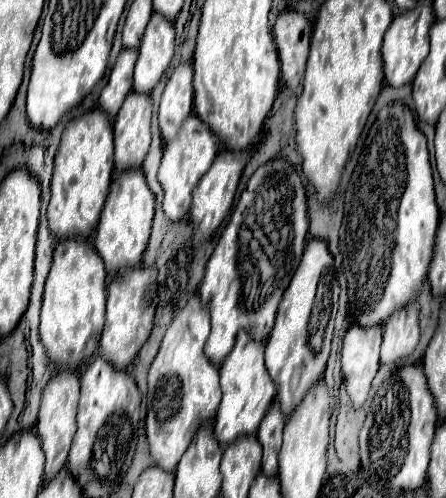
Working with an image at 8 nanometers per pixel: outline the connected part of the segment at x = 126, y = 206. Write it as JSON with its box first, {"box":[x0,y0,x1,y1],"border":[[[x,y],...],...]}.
{"box":[95,168,155,276],"border":[[[133,168],[133,172],[121,172],[113,176],[95,236],[95,248],[103,258],[105,268],[111,276],[117,276],[119,268],[137,268],[141,264],[151,234],[153,212],[155,212],[155,196],[145,184],[145,176],[141,174],[139,168]]]}

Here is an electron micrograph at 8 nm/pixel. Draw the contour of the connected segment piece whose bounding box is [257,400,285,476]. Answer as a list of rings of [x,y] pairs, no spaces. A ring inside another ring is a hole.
[[[277,400],[273,402],[271,410],[265,414],[257,438],[261,440],[263,446],[263,474],[265,476],[277,476],[277,456],[283,440],[283,426],[285,426],[285,416],[277,408]]]

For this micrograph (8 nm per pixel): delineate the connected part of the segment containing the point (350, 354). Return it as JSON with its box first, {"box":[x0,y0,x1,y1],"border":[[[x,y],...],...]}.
{"box":[343,326,383,410],"border":[[[351,326],[343,340],[343,378],[349,400],[359,410],[371,390],[371,382],[379,370],[379,346],[383,340],[381,328]]]}

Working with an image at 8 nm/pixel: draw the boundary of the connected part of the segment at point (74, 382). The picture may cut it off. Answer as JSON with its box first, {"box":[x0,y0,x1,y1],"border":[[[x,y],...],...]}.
{"box":[37,370,79,482],"border":[[[71,370],[59,372],[43,390],[41,398],[41,410],[39,410],[39,422],[37,422],[37,432],[47,456],[45,462],[45,480],[49,482],[51,478],[57,476],[57,472],[65,466],[67,454],[71,448],[71,440],[77,430],[77,404],[79,404],[79,374]]]}

